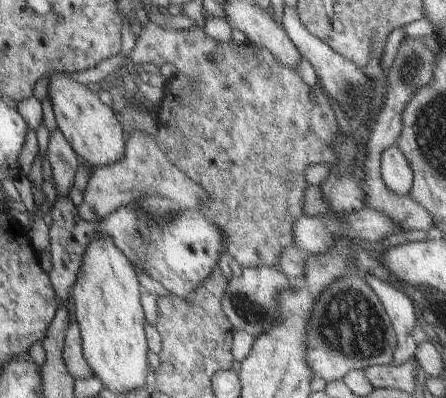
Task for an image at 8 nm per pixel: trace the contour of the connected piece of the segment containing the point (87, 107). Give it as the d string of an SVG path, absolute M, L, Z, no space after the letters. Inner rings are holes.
M55 72L48 78L47 97L52 109L57 129L63 134L72 150L87 163L97 166L111 166L125 153L125 137L121 135L121 125L113 117L109 106L105 107L89 89L77 83L66 72Z

